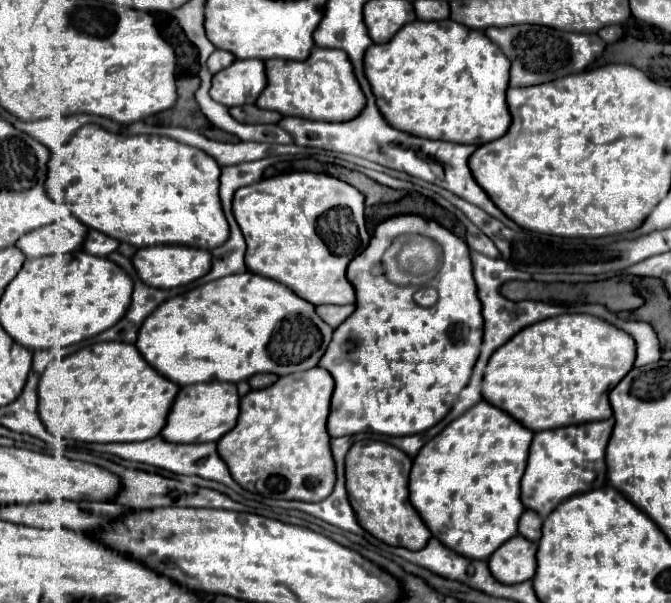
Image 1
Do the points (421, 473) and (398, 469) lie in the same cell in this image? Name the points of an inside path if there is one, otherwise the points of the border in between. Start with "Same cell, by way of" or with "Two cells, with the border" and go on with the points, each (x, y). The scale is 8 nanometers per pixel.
Two cells, with the border (413, 459), (412, 469), (408, 478), (408, 498), (414, 510), (418, 512), (421, 523), (424, 523), (426, 528), (429, 528), (431, 537)

